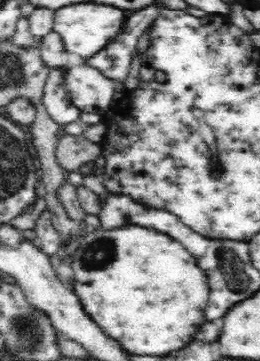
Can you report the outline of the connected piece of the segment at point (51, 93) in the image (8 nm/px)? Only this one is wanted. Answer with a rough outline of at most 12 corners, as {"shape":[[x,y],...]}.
{"shape":[[51,67],[42,103],[64,127],[79,122],[66,85],[67,67]]}

